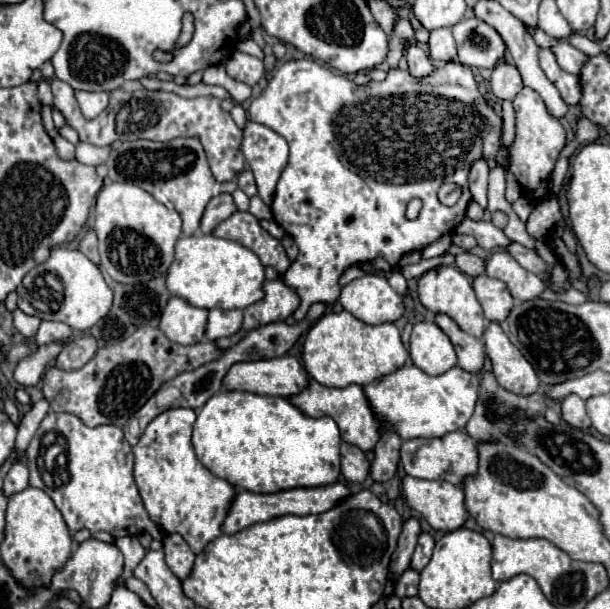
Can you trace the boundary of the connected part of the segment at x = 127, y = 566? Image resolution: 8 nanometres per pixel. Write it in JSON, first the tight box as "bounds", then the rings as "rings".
{"bounds":[116,537,146,585],"rings":[[[118,537],[116,545],[124,555],[124,573],[116,579],[116,585],[124,585],[124,581],[134,573],[136,565],[142,561],[146,549],[140,545],[136,537]]]}

